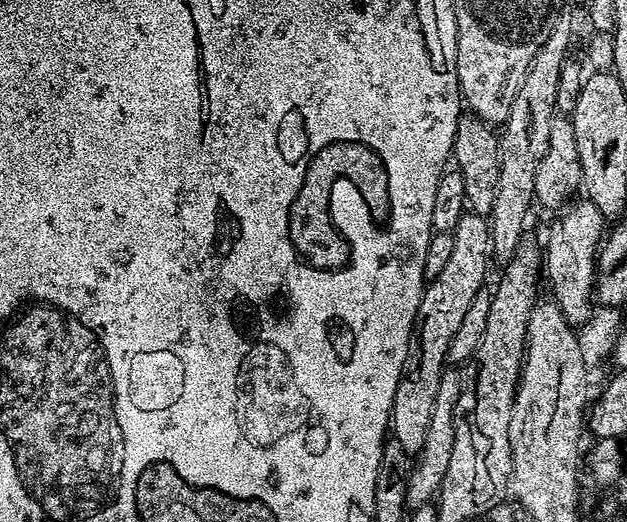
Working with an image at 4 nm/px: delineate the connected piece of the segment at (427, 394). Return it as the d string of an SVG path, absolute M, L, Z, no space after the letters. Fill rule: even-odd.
M465 212L456 227L452 239L452 255L440 275L436 275L422 290L418 320L410 342L410 356L402 378L396 387L396 399L390 412L389 432L404 451L417 455L428 439L428 423L432 423L432 407L436 407L436 391L440 391L440 379L447 368L448 347L460 328L464 314L472 299L484 288L486 282L486 253L491 252L490 227L487 218Z

